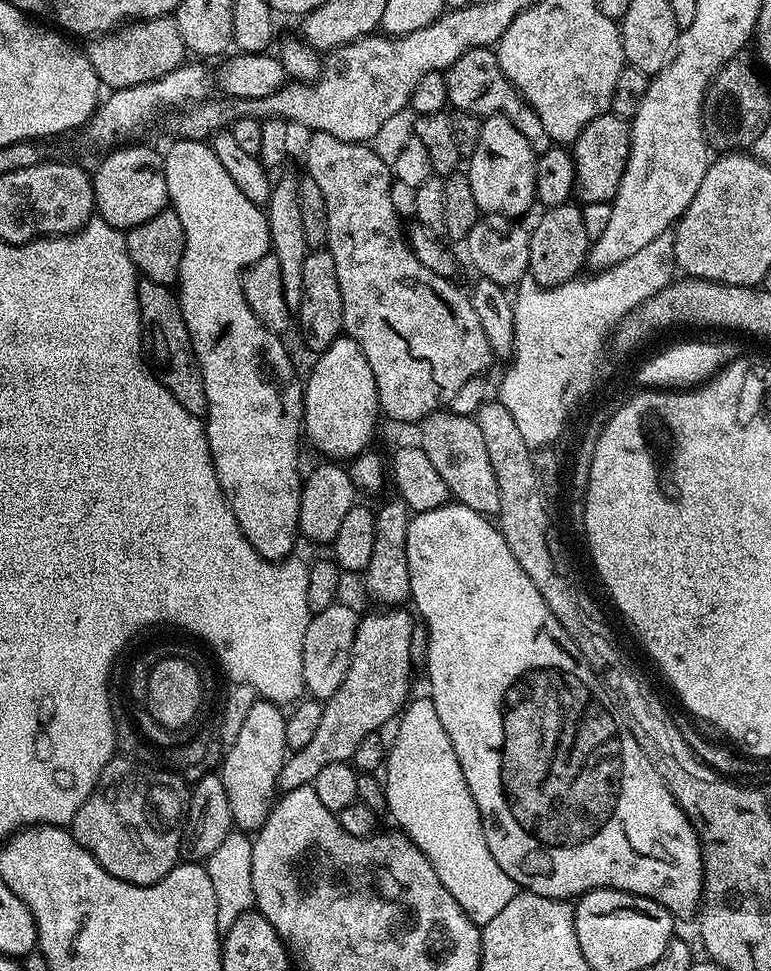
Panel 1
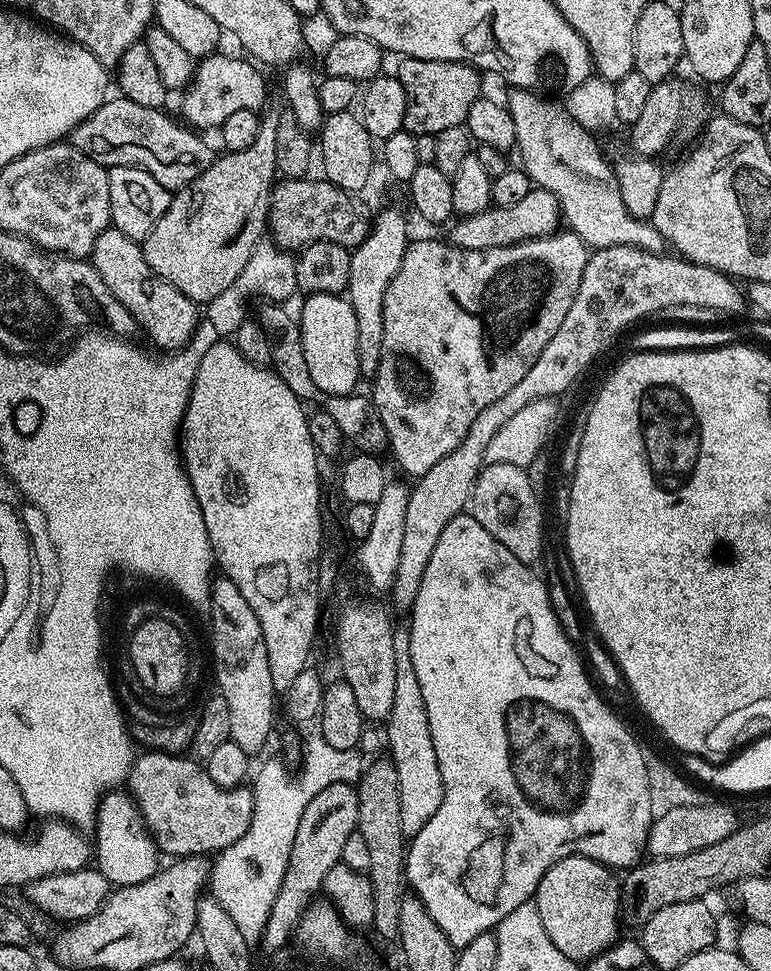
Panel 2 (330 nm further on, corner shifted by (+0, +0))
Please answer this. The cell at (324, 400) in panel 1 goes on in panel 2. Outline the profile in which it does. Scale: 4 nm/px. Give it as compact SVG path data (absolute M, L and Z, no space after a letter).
M314 294L308 296L305 301L300 308L300 314L298 313L298 325L310 377L314 378L314 383L319 390L325 391L328 395L355 393L358 388L356 383L361 383L362 377L358 366L358 322L354 318L354 310L350 302L343 295L334 294Z

